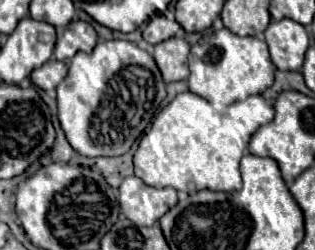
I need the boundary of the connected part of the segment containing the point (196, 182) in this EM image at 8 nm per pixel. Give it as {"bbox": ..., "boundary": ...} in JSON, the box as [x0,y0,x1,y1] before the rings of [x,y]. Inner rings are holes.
{"bbox":[133,92,273,192],"boundary":[[[181,92],[177,94],[165,108],[162,108],[153,119],[149,130],[139,140],[139,148],[133,156],[135,164],[135,176],[139,176],[145,184],[153,188],[165,188],[171,186],[181,192],[199,192],[199,190],[241,190],[241,174],[239,174],[239,160],[247,150],[249,138],[255,134],[259,126],[273,120],[273,106],[265,102],[261,94],[249,96],[245,100],[233,102],[225,108],[215,108],[205,98],[193,94],[193,92]]]}

